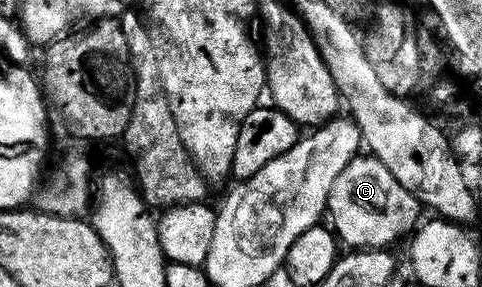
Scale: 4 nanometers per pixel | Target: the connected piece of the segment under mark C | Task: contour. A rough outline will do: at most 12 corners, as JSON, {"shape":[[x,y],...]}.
{"shape":[[377,158],[335,176],[327,218],[346,247],[389,246],[415,199]]}

